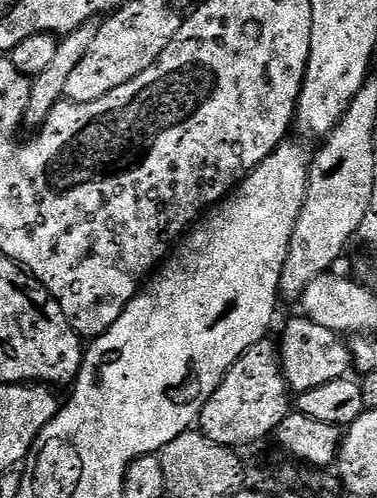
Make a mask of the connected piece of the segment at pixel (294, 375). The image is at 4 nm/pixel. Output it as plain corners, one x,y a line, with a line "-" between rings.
295,315
295,320
286,324
282,332
282,341
277,341
278,362
282,365
282,377
286,380
287,389
291,393
301,394
308,390
316,390
316,386
324,386
328,382
347,379
352,368
350,344
339,333
328,330
328,326
320,326
307,316

